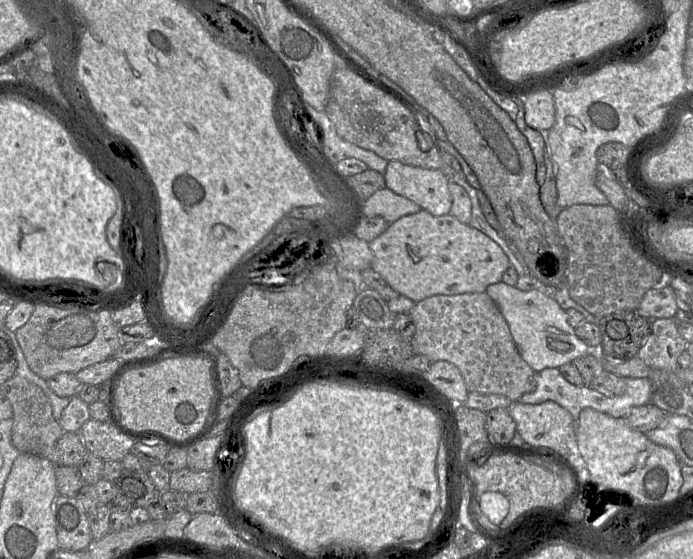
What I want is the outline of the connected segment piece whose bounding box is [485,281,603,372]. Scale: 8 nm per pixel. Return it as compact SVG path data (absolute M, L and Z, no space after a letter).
M501 281L489 285L485 293L494 301L507 322L520 356L535 372L559 368L587 355L596 355L602 359L601 343L598 346L584 343L569 324L566 311L549 294L538 290L521 291Z

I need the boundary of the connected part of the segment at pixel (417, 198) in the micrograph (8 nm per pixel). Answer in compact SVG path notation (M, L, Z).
M390 160L384 180L386 188L418 204L432 215L450 213L452 198L448 179L439 169L424 169Z

